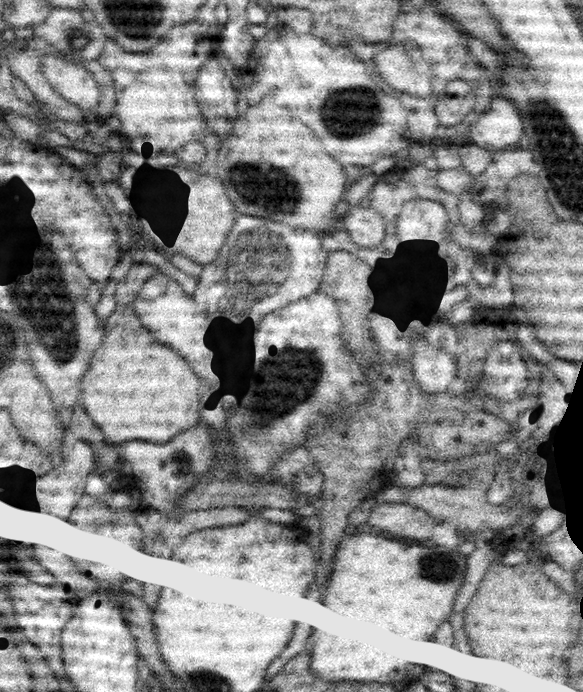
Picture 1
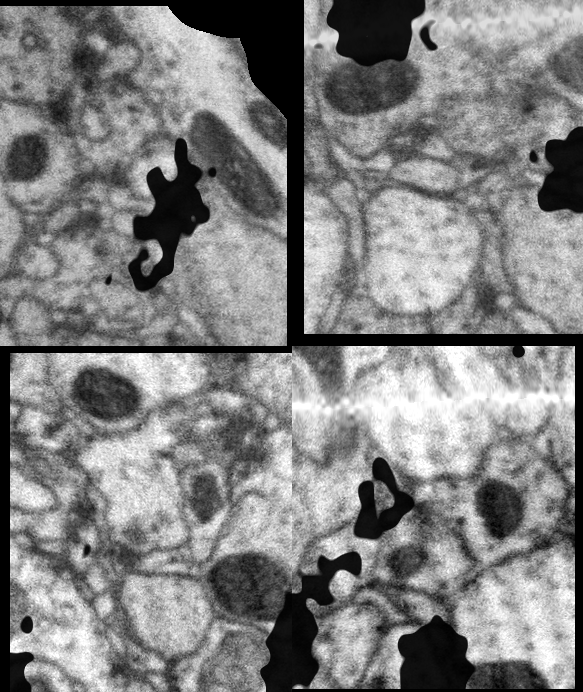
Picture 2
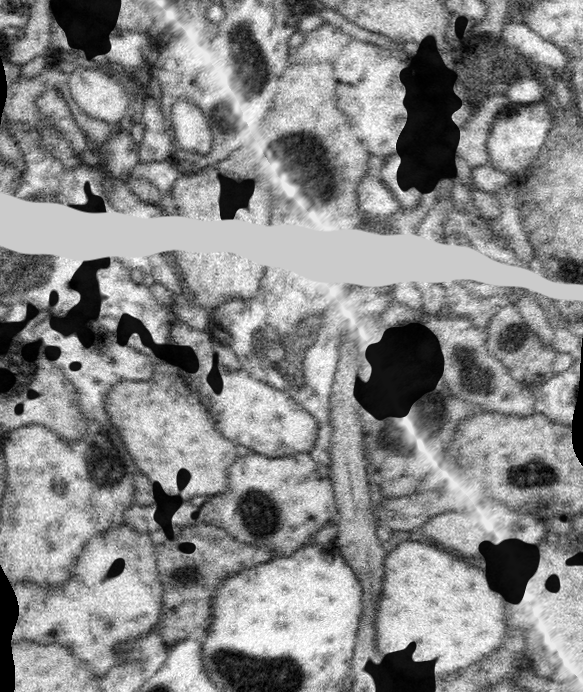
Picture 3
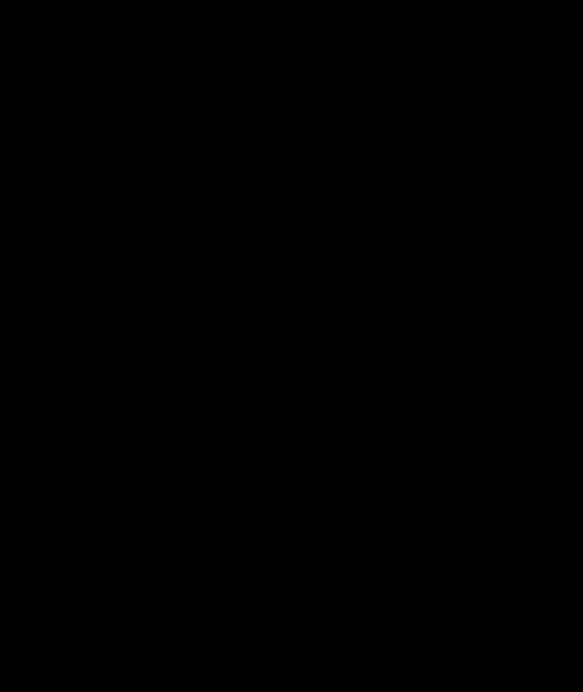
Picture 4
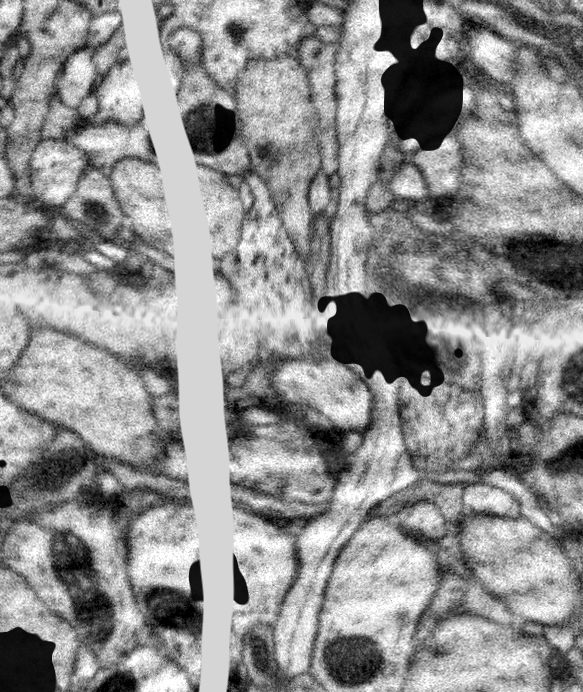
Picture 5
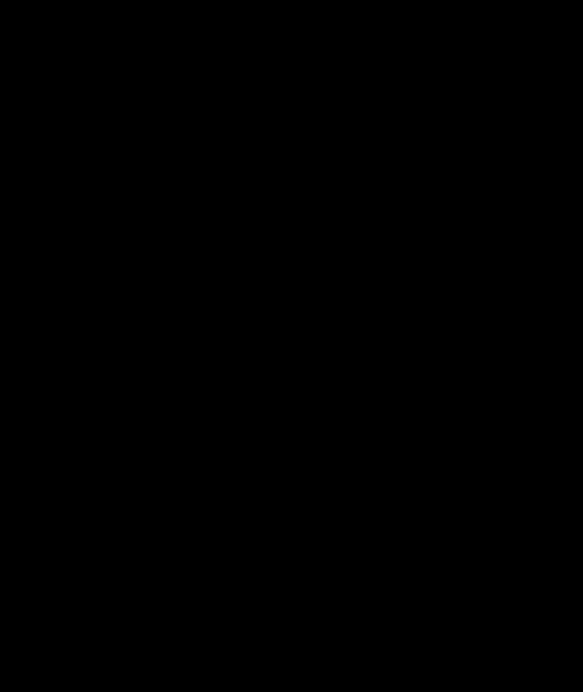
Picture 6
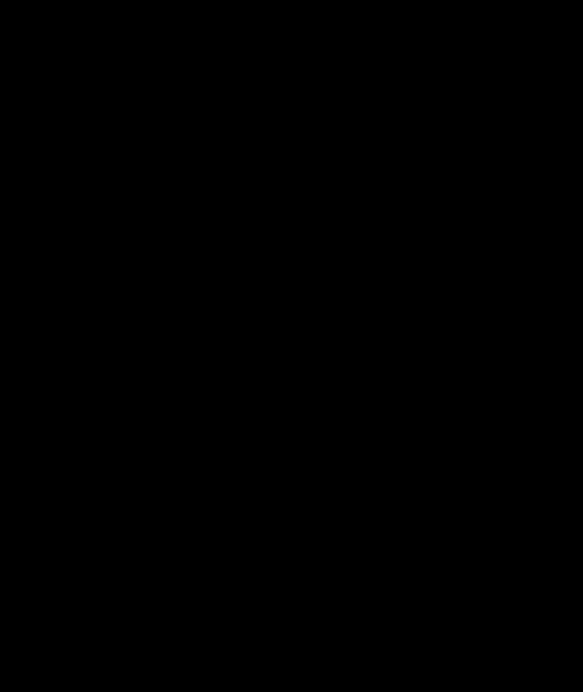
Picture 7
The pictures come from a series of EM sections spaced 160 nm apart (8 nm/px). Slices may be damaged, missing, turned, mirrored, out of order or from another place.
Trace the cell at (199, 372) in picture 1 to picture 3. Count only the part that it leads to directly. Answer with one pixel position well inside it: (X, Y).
(247, 412)

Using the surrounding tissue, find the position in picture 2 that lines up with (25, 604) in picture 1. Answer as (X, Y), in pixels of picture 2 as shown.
(331, 634)

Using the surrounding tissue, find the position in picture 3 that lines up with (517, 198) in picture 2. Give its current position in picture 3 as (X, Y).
(553, 555)

